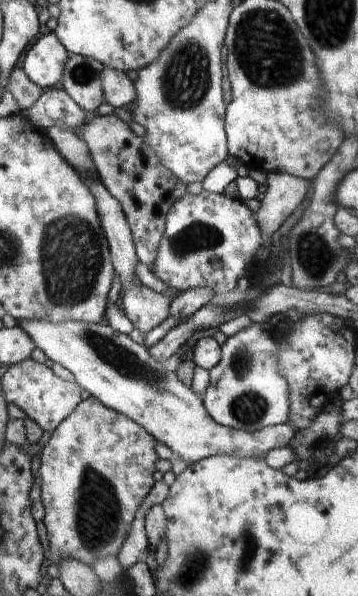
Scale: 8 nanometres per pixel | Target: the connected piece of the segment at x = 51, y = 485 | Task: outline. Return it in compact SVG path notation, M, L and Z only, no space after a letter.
M94 396L88 399L80 400L74 411L58 425L58 427L51 433L48 443L45 444L44 450L40 456L40 468L38 482L41 487L40 501L45 509L45 516L43 518L46 531L48 533L48 541L50 542L51 560L48 563L49 569L54 571L56 564L61 560L76 560L85 563L92 567L96 559L104 559L108 555L116 556L121 550L123 543L126 541L128 532L130 531L132 522L134 521L137 509L141 506L144 497L150 493L150 489L154 485L154 472L156 471L156 461L160 459L154 450L157 441L152 437L142 426L139 426L135 421L132 421L124 414L118 413L105 405L102 405Z

